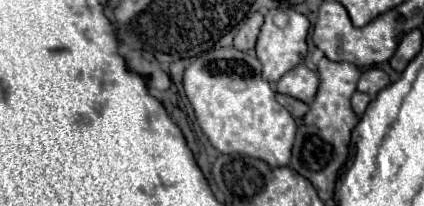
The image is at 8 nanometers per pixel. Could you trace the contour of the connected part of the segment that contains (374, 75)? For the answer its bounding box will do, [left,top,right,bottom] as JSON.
[358,69,388,99]

